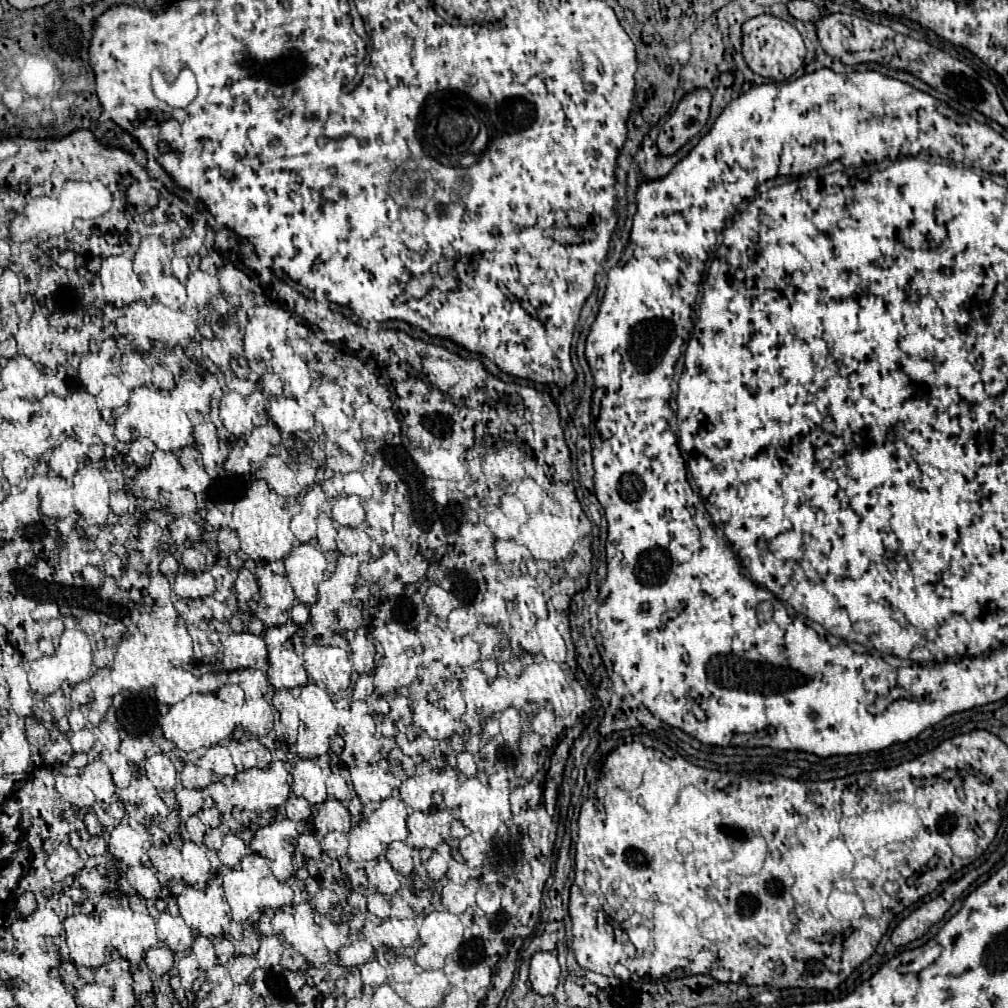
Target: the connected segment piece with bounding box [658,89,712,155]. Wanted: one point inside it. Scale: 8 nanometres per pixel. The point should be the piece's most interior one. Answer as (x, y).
(691, 115)

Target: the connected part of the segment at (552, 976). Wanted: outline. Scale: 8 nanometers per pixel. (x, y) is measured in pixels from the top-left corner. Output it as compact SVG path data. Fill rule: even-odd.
M536 953L530 961L530 983L538 995L554 995L560 979L560 965L552 953Z

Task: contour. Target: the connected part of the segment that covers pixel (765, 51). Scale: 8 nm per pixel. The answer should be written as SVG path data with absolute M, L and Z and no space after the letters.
M762 13L762 15L748 19L742 25L742 57L746 65L762 77L768 77L774 81L790 79L804 63L804 55L806 55L806 47L804 47L800 33L796 31L794 25L790 25L788 21L780 17Z

